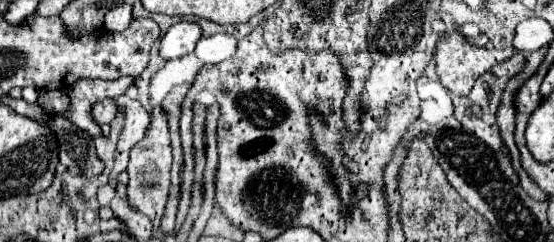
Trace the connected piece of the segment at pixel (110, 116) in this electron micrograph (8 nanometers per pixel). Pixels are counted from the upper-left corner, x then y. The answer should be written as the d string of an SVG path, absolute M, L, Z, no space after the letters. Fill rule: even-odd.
M105 98L105 100L97 102L97 104L93 106L93 110L91 110L95 122L99 122L99 124L111 124L111 122L115 120L117 112L119 112L119 106L117 106L117 102L111 100L111 98Z

